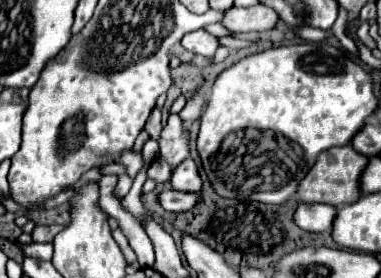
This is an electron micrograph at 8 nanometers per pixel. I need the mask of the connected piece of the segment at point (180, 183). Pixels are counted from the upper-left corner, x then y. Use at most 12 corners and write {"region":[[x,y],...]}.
{"region":[[195,160],[181,162],[171,176],[171,188],[199,192],[201,176]]}

